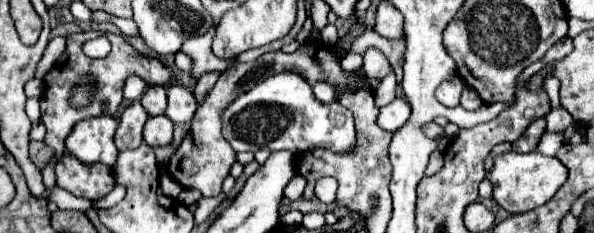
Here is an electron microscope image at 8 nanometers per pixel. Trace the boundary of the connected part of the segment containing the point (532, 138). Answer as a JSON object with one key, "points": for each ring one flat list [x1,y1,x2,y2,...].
{"points":[[537,119,537,121,533,121,533,123,525,129,525,133,523,133,515,143,503,143,503,145,493,147,493,151,491,151,489,157,485,159,485,169,487,169,487,173,489,173,491,167,493,167,493,159,495,159,497,155,505,153,505,151,517,151,517,153,535,151,535,149,537,149,537,143,539,143,539,139,541,139,543,133,545,133,545,119]]}

